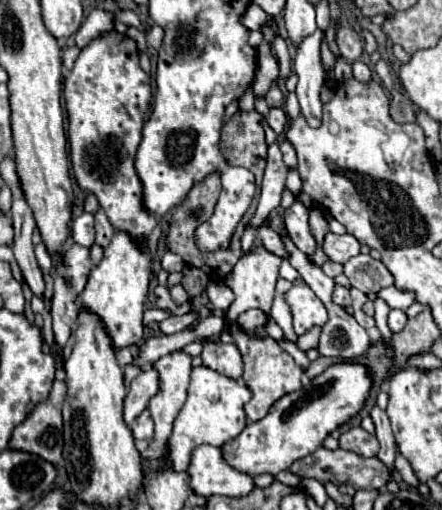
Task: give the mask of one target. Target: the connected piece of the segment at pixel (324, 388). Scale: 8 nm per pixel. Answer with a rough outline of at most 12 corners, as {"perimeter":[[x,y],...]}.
{"perimeter":[[346,360],[274,402],[222,446],[250,476],[278,474],[354,418],[372,388]]}

